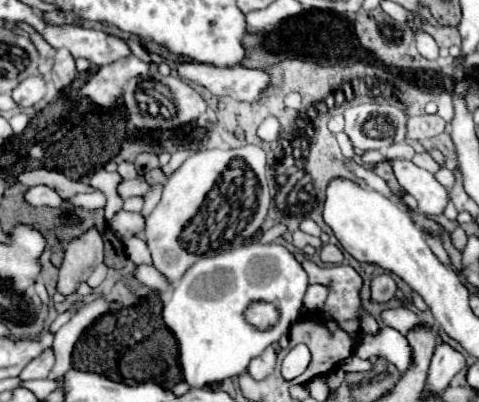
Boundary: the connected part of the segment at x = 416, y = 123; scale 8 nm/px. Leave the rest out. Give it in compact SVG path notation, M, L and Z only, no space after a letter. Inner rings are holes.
M419 115L407 119L407 137L415 141L437 137L445 131L445 119L439 115Z

